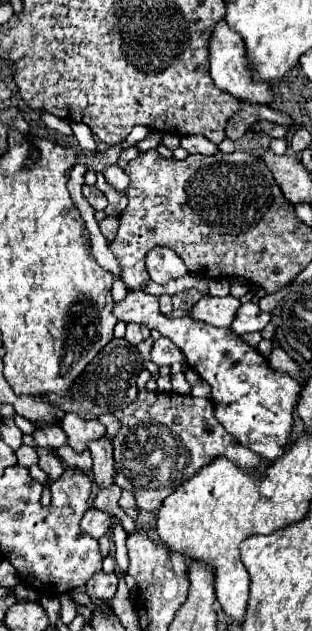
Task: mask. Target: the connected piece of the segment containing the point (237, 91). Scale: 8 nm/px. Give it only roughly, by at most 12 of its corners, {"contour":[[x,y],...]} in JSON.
{"contour":[[221,19],[209,39],[209,73],[235,99],[271,103],[253,81],[241,37]]}

